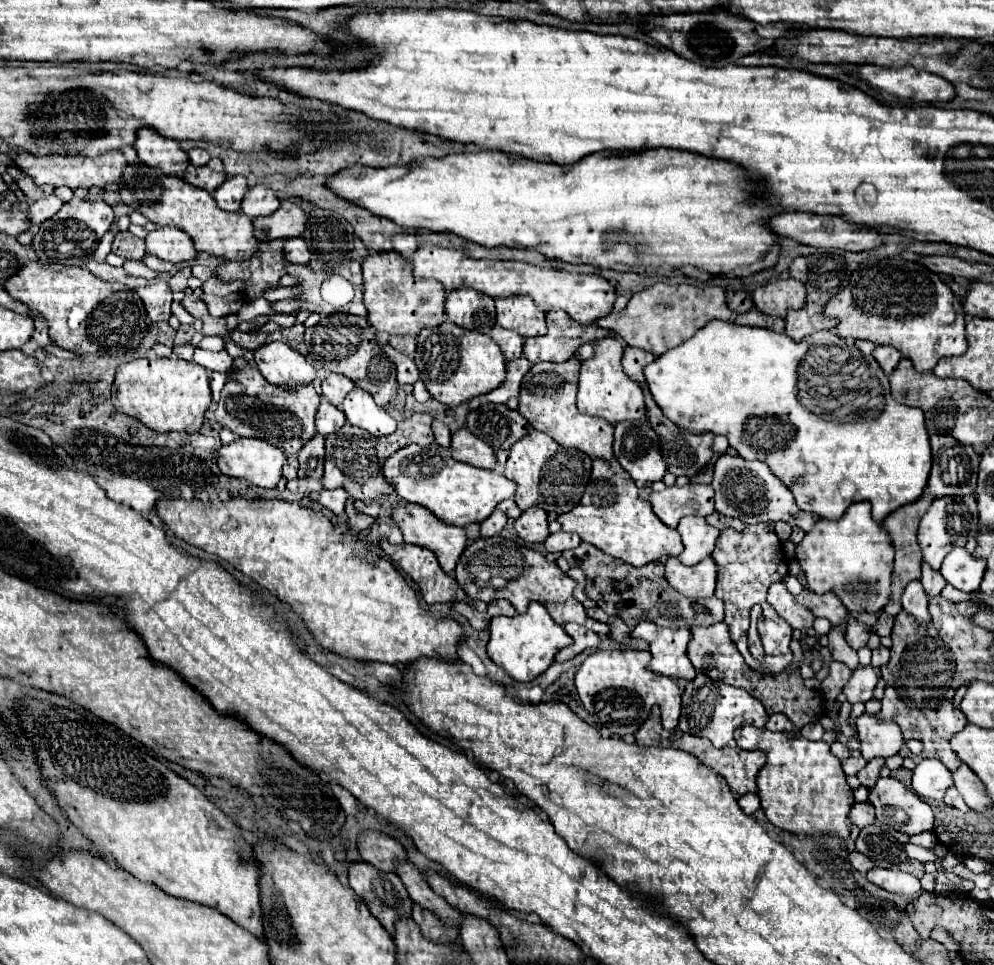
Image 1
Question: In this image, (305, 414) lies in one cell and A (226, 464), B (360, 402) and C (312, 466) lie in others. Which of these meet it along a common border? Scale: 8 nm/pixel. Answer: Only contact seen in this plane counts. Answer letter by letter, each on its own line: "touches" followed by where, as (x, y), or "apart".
A: touches (266, 442)
B: apart
C: touches (305, 442)

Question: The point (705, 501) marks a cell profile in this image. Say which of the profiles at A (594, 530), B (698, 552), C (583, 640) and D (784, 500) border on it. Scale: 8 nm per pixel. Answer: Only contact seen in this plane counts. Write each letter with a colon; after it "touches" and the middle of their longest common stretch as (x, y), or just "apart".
A: touches (657, 515)
B: touches (689, 515)
C: apart
D: touches (714, 496)

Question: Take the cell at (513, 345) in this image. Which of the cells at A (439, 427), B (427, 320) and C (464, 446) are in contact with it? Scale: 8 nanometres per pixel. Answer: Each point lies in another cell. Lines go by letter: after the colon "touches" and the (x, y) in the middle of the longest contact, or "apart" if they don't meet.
A: apart
B: apart
C: apart

